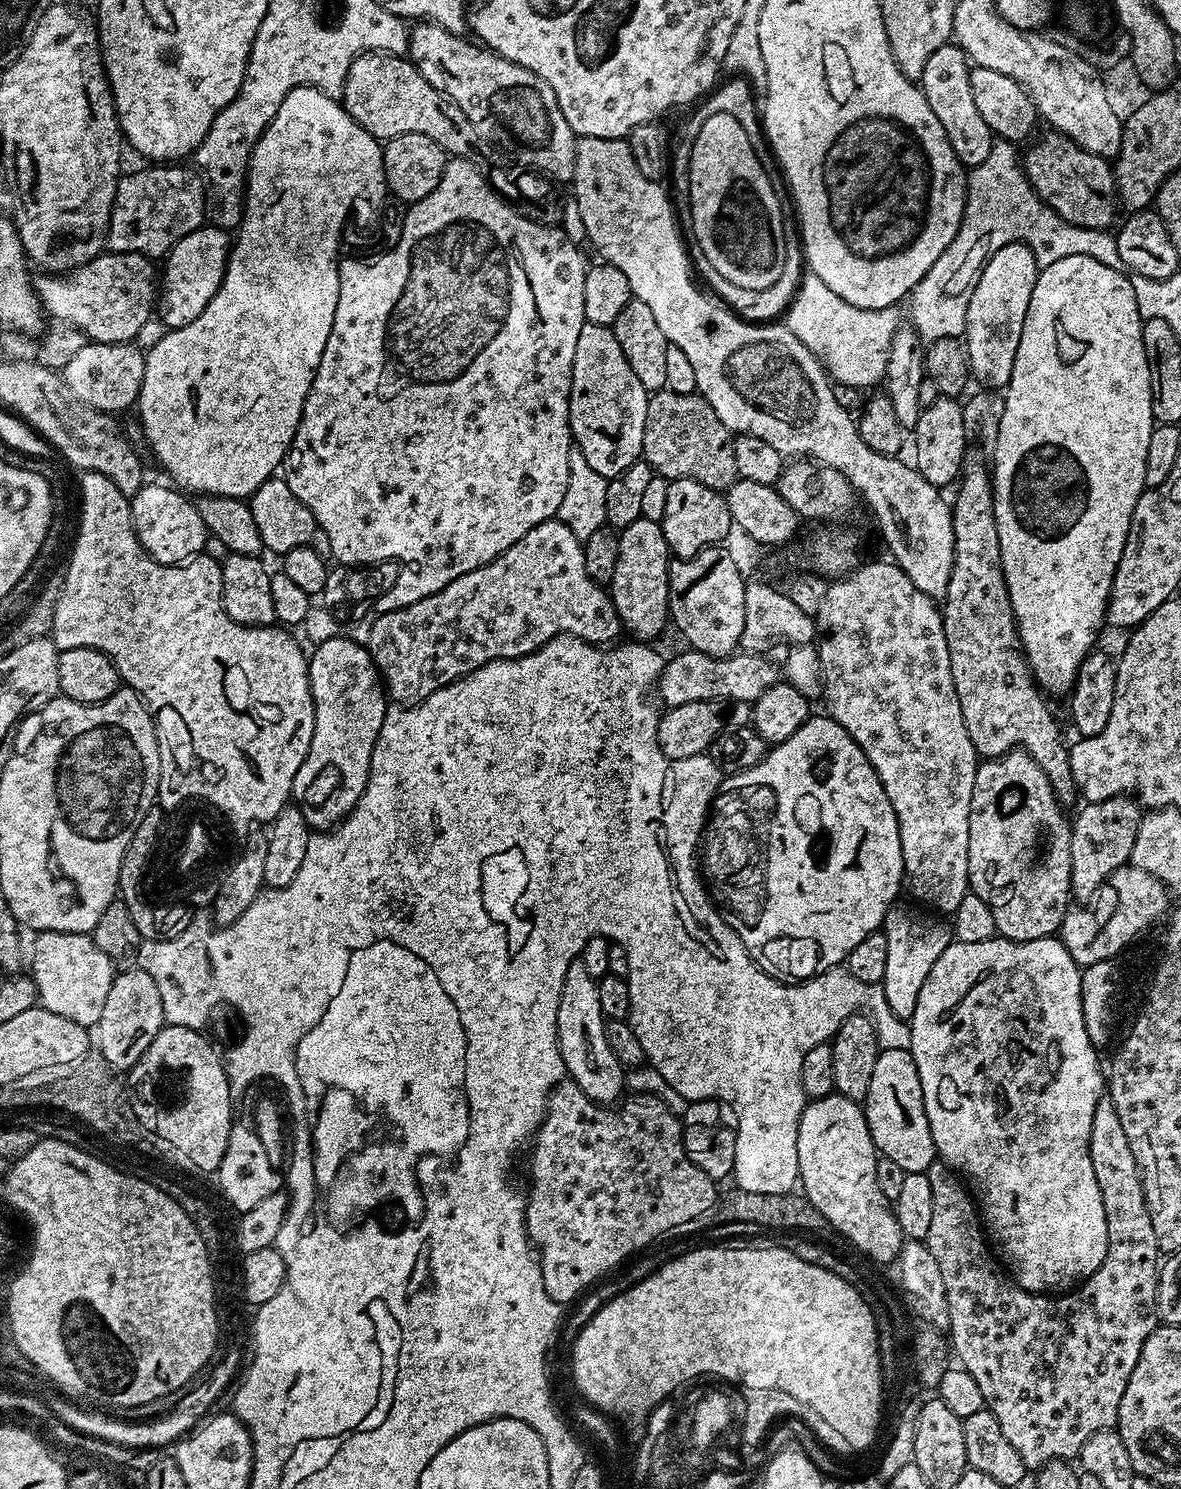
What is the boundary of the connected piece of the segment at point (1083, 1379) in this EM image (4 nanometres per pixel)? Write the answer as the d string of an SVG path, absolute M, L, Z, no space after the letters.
M1107 1094L1100 1097L1098 1106L1094 1106L1094 1122L1090 1122L1090 1162L1094 1162L1094 1178L1098 1178L1098 1190L1102 1190L1102 1202L1106 1210L1106 1230L1108 1231L1106 1258L1102 1262L1102 1266L1098 1266L1094 1275L1088 1277L1075 1290L1068 1290L1063 1294L1037 1294L1018 1287L1016 1281L1006 1271L1005 1265L994 1255L993 1249L986 1239L986 1228L982 1223L978 1205L969 1185L961 1179L956 1169L939 1158L928 1167L926 1173L930 1182L930 1195L934 1197L934 1211L930 1218L930 1234L926 1243L930 1254L934 1254L934 1258L938 1258L938 1267L942 1269L942 1283L946 1285L946 1302L950 1314L948 1328L950 1333L952 1332L952 1336L950 1335L951 1351L954 1353L955 1359L956 1356L960 1359L957 1360L959 1367L965 1368L970 1374L970 1378L974 1378L974 1382L978 1382L978 1387L982 1389L984 1406L994 1414L994 1418L998 1418L998 1426L1002 1426L1002 1434L1006 1434L1010 1446L1014 1446L1014 1450L1018 1450L1018 1454L1022 1454L1022 1462L1030 1470L1039 1470L1051 1460L1075 1461L1080 1455L1082 1446L1086 1446L1086 1442L1091 1436L1115 1429L1118 1406L1122 1406L1122 1394L1126 1394L1126 1382L1130 1382L1130 1374L1134 1374L1134 1366L1138 1366L1138 1356L1142 1354L1142 1346L1146 1346L1146 1338L1150 1338L1150 1334L1161 1323L1158 1314L1158 1278L1160 1277L1162 1253L1158 1246L1158 1238L1154 1238L1154 1222L1150 1218L1150 1210L1144 1197L1144 1182L1140 1175L1140 1167L1136 1164L1134 1150L1130 1150L1126 1130L1122 1130L1118 1110L1114 1110L1114 1102Z

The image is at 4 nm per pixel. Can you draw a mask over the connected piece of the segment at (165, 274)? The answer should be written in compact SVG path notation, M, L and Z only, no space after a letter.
M203 224L198 230L191 231L176 243L165 257L165 268L162 268L160 287L158 290L158 318L160 316L167 329L181 328L189 325L202 314L210 302L210 298L217 293L228 264L228 253L231 249L231 239L225 229L217 228L213 224Z

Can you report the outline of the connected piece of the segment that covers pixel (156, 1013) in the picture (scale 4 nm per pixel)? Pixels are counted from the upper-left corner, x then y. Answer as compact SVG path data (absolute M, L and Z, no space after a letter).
M138 966L129 968L132 969L121 975L119 973L113 979L100 1024L100 1030L105 1036L100 1045L100 1051L117 1070L131 1069L165 1024L162 996L154 978Z

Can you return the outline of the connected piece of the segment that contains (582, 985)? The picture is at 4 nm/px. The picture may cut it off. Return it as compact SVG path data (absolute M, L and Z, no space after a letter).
M573 958L570 966L566 966L566 978L558 1002L556 1045L560 1047L567 1075L590 1099L612 1106L625 1095L626 1069L618 1062L614 1050L610 1050L610 1042L606 1040L606 1017L598 1003L597 977L592 976L578 958Z

